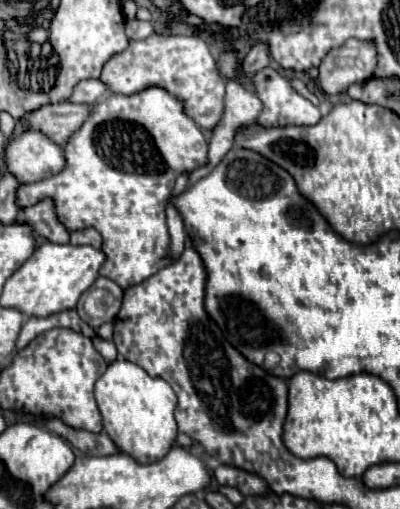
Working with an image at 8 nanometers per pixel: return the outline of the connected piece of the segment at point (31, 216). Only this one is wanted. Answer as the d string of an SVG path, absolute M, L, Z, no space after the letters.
M40 199L32 207L22 207L18 221L26 221L34 227L34 231L42 237L46 237L52 243L68 243L70 233L68 229L60 223L54 207L54 199Z

